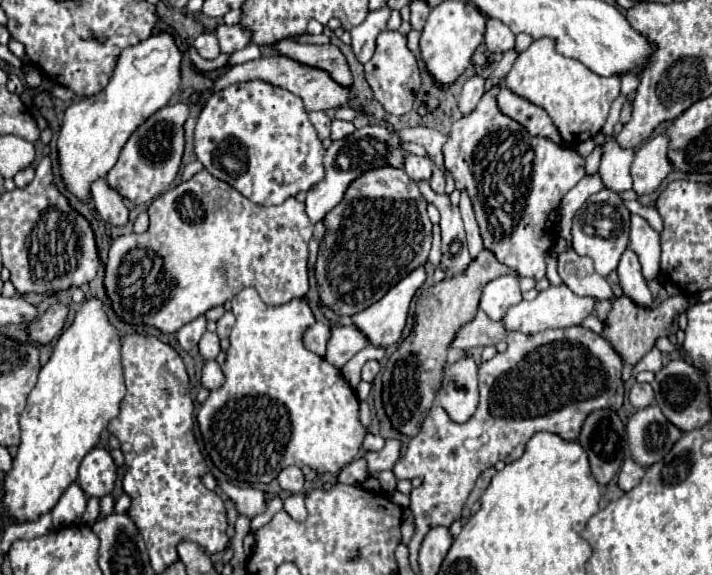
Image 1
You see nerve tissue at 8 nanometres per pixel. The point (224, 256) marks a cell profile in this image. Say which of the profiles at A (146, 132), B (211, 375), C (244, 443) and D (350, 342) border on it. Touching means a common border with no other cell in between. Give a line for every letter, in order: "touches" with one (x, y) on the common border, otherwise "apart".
A: touches (158, 195)
B: apart
C: touches (262, 299)
D: apart

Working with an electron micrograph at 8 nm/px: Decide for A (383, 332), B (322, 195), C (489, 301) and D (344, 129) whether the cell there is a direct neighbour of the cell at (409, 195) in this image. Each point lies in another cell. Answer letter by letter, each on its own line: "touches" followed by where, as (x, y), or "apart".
A: touches (388, 290)
B: touches (356, 179)
C: apart
D: apart

